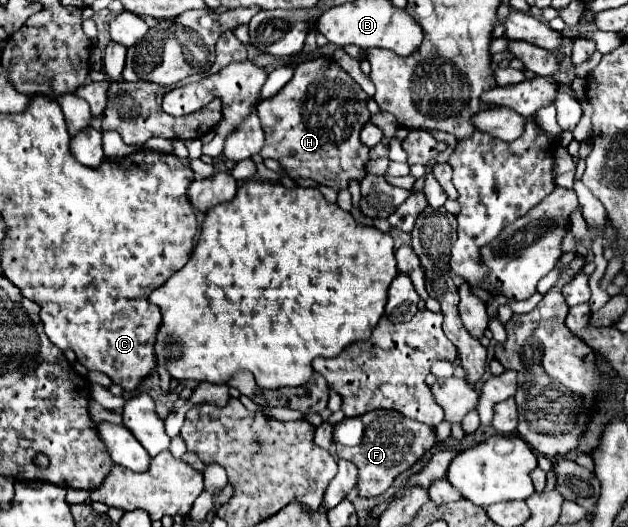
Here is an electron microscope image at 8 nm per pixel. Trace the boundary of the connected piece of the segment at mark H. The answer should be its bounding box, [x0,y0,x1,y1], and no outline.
[257,58,371,190]

